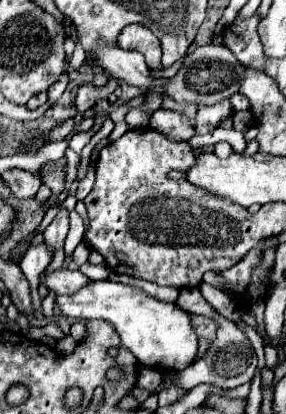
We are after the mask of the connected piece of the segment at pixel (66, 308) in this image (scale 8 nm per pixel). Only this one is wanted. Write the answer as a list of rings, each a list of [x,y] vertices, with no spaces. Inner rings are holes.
[[[91,281],[73,297],[57,295],[55,301],[61,315],[69,319],[105,319],[113,323],[123,347],[127,347],[139,359],[139,363],[149,369],[179,373],[197,357],[197,335],[191,325],[191,313],[183,311],[177,303],[157,301],[139,287],[113,281]]]

